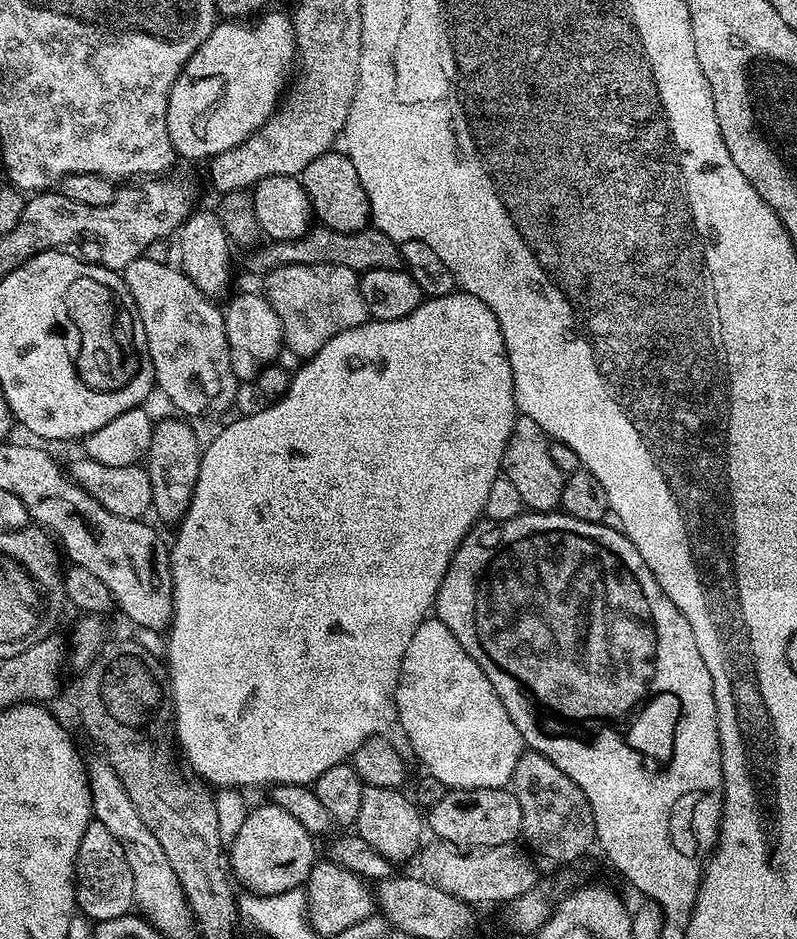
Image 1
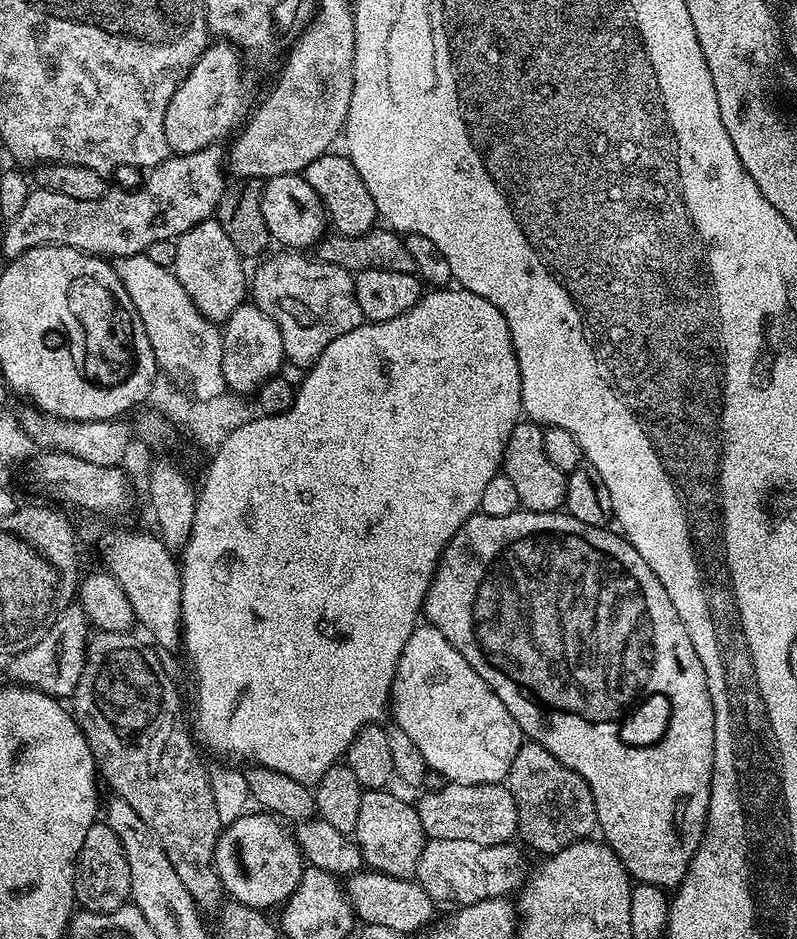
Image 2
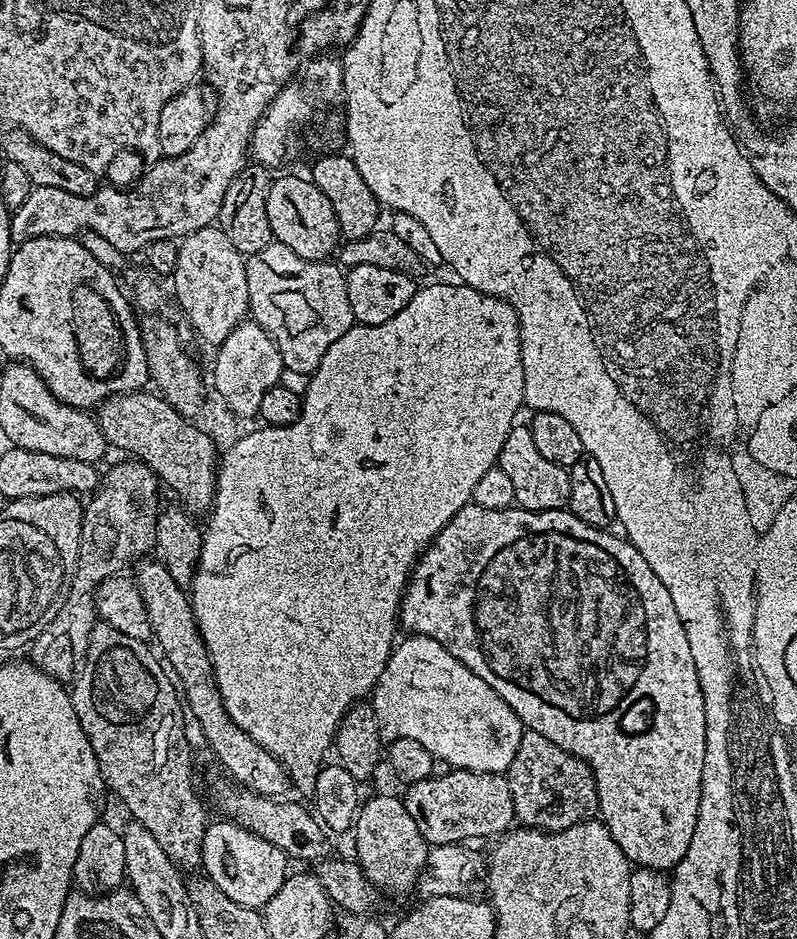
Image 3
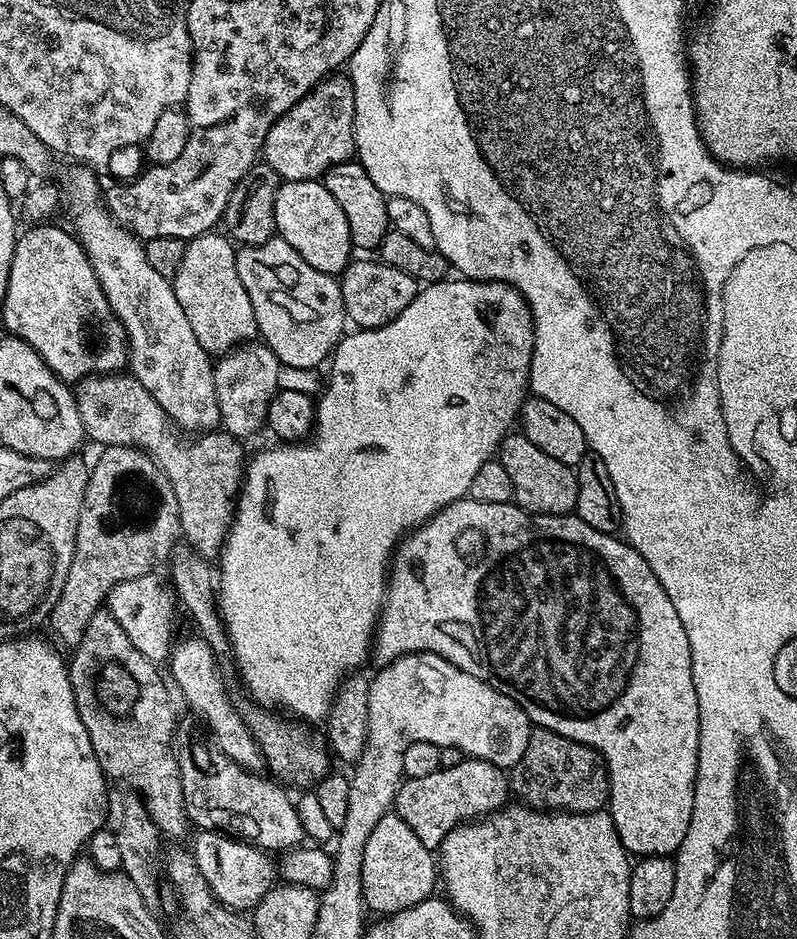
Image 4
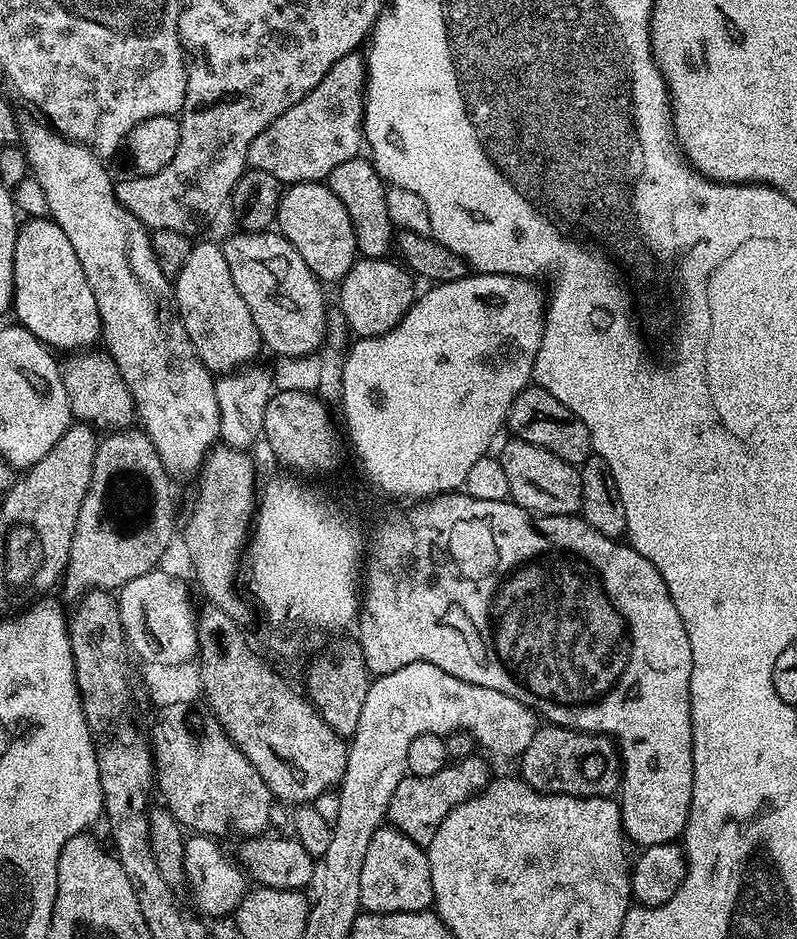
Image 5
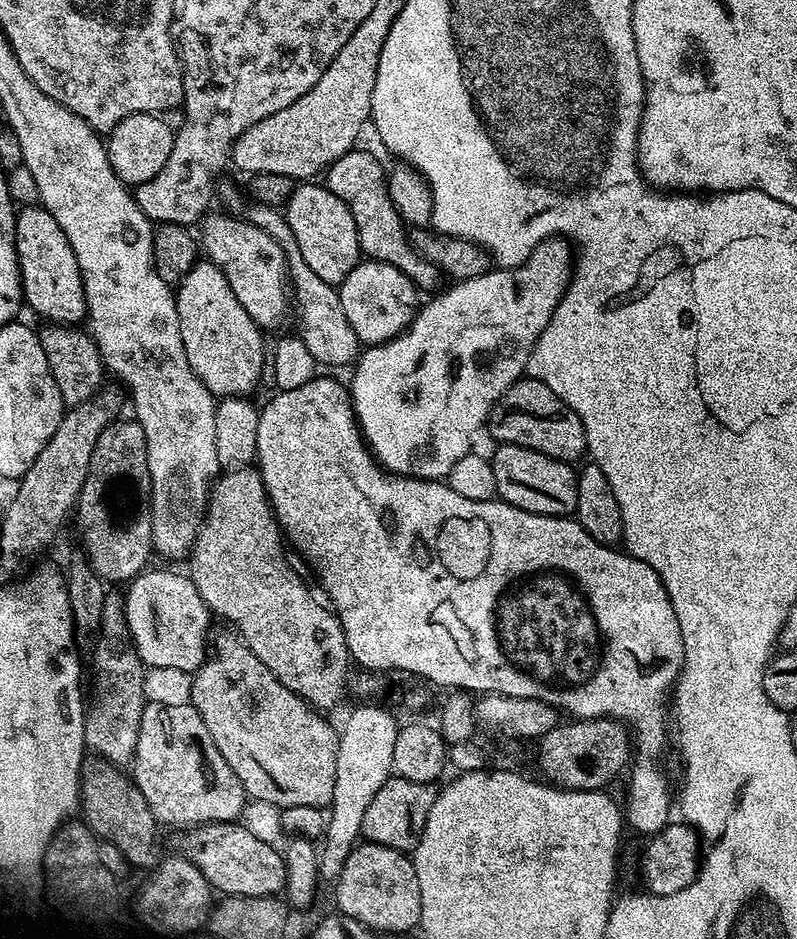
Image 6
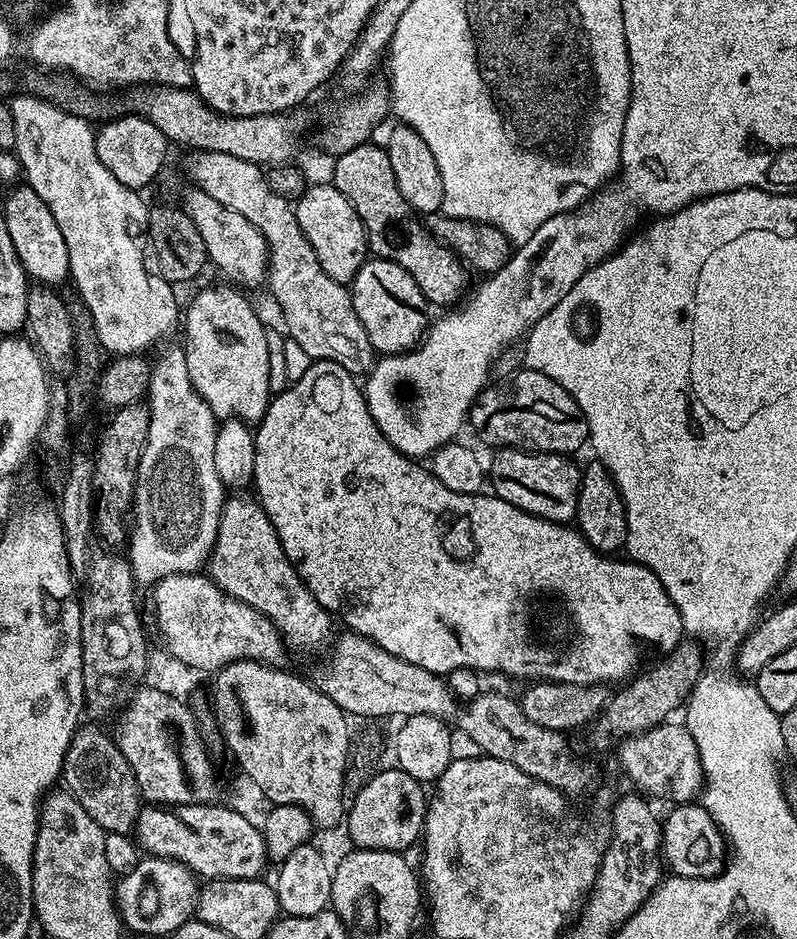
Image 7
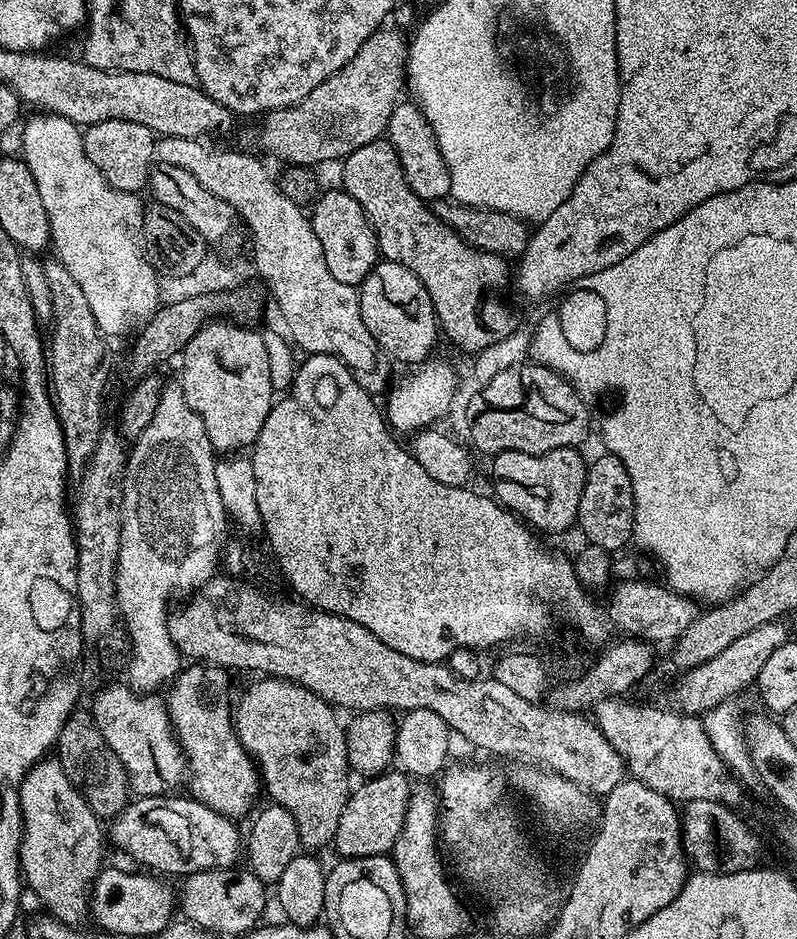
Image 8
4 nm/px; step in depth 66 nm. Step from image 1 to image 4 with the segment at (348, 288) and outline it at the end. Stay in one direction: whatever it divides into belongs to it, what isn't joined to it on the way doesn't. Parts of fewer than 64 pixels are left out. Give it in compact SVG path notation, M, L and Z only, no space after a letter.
M273 238L258 246L240 246L236 248L236 266L246 294L250 294L250 306L254 306L254 318L259 339L268 347L281 365L288 368L316 368L331 357L335 347L345 335L346 317L342 290L337 277L322 270L314 270L306 258L298 254L284 240Z

